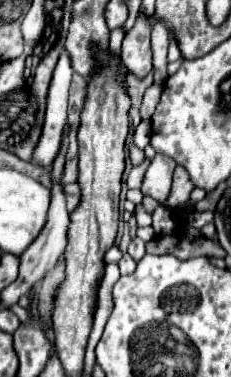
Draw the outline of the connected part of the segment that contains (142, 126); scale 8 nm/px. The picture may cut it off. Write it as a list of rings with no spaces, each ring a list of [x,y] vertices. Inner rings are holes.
[[[142,120],[134,130],[134,144],[144,150],[150,142],[150,120]]]

